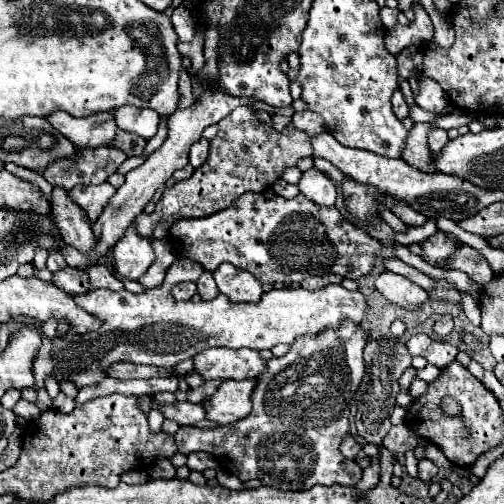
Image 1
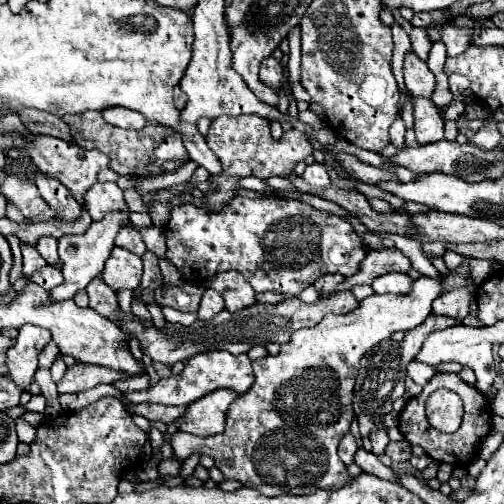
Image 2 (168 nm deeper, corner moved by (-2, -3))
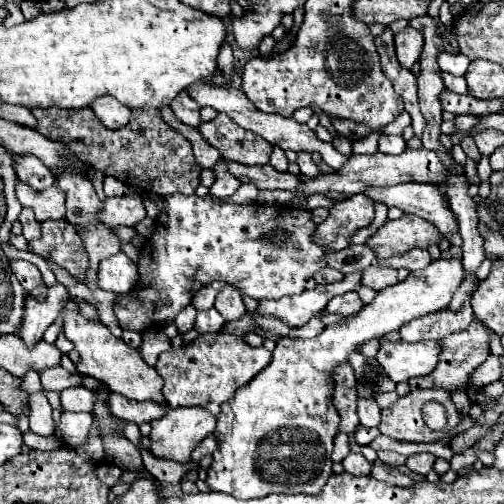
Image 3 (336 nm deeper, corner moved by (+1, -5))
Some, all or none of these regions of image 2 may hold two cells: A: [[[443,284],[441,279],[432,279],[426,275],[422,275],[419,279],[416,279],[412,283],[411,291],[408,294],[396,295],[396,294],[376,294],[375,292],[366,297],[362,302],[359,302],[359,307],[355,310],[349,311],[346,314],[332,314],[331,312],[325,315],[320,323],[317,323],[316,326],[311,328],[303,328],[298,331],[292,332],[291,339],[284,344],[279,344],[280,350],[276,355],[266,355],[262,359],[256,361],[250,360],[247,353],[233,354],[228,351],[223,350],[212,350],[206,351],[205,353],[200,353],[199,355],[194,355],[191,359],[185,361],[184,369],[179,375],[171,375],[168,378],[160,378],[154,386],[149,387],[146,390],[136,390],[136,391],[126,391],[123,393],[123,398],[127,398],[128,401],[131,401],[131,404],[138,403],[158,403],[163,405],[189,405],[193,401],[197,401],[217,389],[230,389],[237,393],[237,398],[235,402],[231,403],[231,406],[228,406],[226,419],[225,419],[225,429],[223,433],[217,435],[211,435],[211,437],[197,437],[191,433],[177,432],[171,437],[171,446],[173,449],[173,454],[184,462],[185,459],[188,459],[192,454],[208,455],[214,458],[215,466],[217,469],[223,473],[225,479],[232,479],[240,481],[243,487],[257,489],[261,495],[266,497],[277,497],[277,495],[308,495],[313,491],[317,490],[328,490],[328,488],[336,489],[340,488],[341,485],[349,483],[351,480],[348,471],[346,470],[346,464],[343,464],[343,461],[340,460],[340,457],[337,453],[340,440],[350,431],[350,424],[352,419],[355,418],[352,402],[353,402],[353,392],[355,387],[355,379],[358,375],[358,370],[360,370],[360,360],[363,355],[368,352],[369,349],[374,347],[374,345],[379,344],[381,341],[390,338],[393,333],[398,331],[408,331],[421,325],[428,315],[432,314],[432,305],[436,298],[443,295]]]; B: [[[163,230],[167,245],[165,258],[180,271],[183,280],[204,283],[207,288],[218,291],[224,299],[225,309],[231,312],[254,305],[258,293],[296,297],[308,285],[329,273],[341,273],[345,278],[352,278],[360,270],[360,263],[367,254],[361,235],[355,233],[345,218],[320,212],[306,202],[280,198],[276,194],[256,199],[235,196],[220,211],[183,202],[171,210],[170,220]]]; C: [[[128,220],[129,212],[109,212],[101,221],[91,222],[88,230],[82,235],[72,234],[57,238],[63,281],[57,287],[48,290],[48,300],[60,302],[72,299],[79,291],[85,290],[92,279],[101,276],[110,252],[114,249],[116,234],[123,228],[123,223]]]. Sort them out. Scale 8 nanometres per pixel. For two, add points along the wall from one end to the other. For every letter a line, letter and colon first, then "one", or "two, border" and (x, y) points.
A: two, border (253, 361), (253, 383), (242, 394), (237, 396)
B: two, border (204, 283), (218, 272), (237, 270), (257, 293)
C: one

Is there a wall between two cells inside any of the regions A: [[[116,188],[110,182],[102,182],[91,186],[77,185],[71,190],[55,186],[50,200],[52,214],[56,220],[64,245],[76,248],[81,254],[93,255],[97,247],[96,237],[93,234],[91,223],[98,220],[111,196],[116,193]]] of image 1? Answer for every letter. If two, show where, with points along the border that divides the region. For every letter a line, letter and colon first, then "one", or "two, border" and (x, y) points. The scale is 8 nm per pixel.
A: two, border (67, 191), (67, 194), (85, 213), (90, 223)

